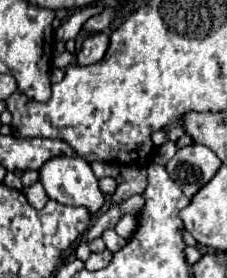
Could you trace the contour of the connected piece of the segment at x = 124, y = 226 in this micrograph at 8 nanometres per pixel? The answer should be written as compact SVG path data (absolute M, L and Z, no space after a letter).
M126 214L121 217L119 222L114 227L115 231L122 238L129 240L137 228L136 217L130 214Z

